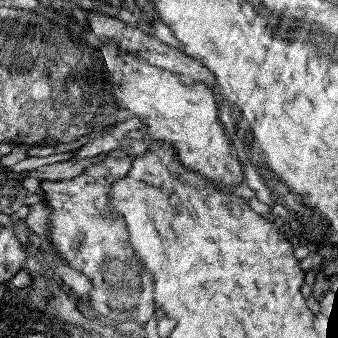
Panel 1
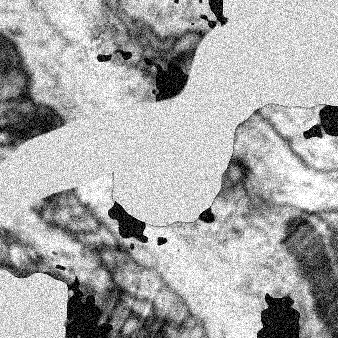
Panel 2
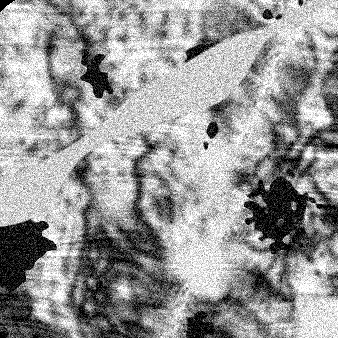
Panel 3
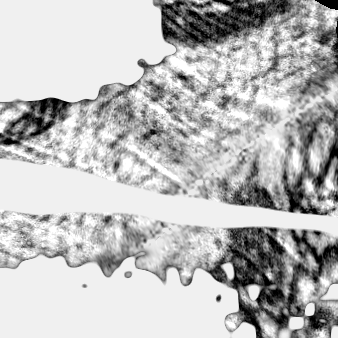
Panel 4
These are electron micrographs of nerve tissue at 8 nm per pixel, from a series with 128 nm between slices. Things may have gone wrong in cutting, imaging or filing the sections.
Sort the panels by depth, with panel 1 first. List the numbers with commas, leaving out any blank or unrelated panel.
1, 3, 2, 4

